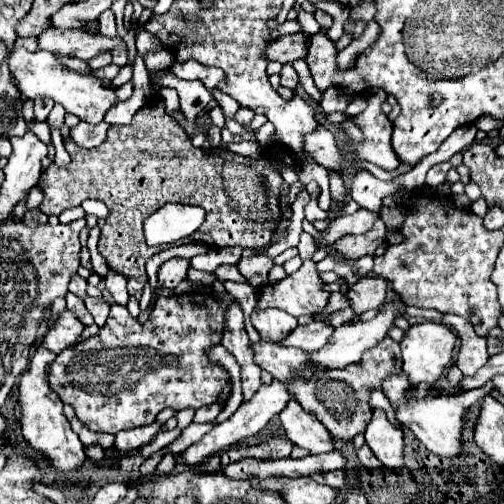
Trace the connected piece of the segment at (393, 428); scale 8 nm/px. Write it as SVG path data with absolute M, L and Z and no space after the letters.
M373 409L373 417L365 429L365 441L383 465L391 469L403 465L403 431L381 409Z

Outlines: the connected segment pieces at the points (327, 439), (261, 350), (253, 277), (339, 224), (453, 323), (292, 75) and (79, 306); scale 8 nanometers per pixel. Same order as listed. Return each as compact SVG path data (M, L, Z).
M291 399L287 403L287 409L283 409L279 413L279 419L281 419L285 435L291 443L311 451L313 455L333 451L331 433L325 429L325 425L313 413L307 413L299 405L299 401Z
M257 341L251 347L255 353L255 365L269 371L273 377L283 377L283 381L287 381L295 365L303 365L303 361L307 361L307 353L301 349L281 347L277 343L267 341Z
M255 255L255 257L243 257L239 263L237 263L237 269L239 273L245 277L245 281L259 289L263 285L267 285L267 275L273 267L273 259L267 257L267 255Z
M359 209L359 211L355 211L353 215L337 217L337 219L329 221L327 229L321 231L319 237L313 237L313 241L315 241L317 249L319 249L319 247L329 247L329 245L333 245L333 243L335 243L339 237L343 237L343 235L349 235L349 233L353 233L353 235L367 233L367 231L373 227L373 221L375 221L377 217L379 217L379 215L373 215L373 213L365 211L365 209Z
M445 313L441 319L443 325L451 327L453 331L457 331L457 337L461 341L459 345L459 353L457 353L457 367L463 371L463 375L471 377L477 369L481 369L487 363L487 341L485 337L479 337L473 329L473 325L459 317L459 315L451 315Z
M291 63L283 65L283 69L281 69L279 75L281 75L281 85L283 85L283 87L287 87L287 89L295 89L295 87L297 87L299 77L297 77L297 73L295 73L295 69L293 69Z
M67 293L65 299L67 299L67 309L73 311L73 313L79 317L79 321L83 321L85 325L91 325L91 323L93 323L93 317L91 317L91 313L87 311L83 299L79 299L79 297L73 295L73 293Z

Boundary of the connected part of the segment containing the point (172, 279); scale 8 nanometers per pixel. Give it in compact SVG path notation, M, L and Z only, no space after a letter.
M175 257L175 259L165 261L165 263L161 265L161 269L159 269L159 283L161 283L163 287L175 289L181 281L185 281L189 267L191 267L189 259L179 259L179 257Z

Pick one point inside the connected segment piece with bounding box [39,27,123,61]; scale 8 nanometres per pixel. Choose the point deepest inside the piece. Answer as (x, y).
(68, 42)

